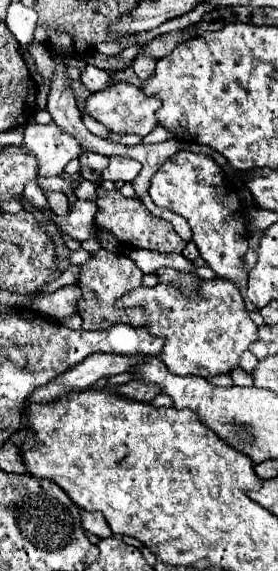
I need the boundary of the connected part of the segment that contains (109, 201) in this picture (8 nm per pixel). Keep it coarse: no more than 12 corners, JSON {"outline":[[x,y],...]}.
{"outline":[[98,187],[96,225],[134,249],[182,253],[172,223]]}

